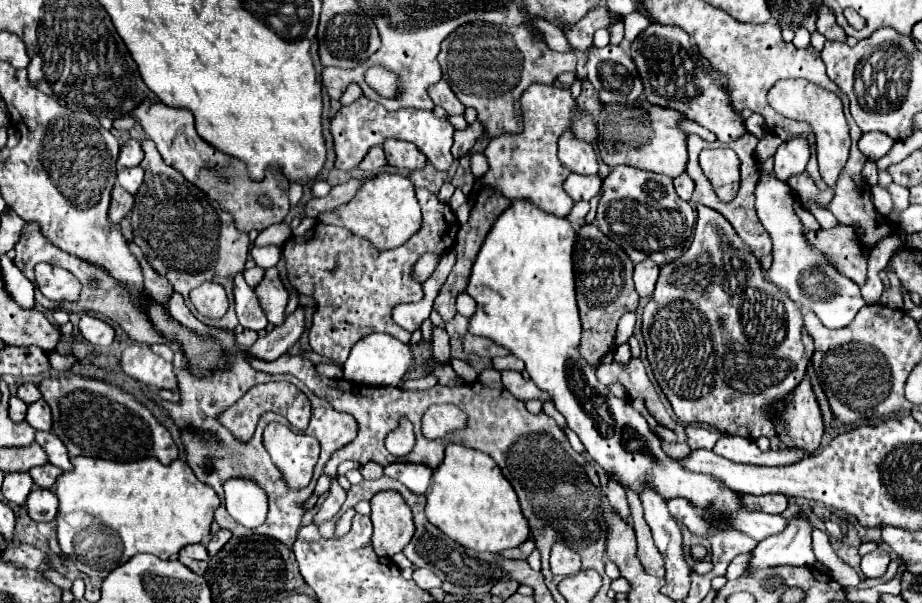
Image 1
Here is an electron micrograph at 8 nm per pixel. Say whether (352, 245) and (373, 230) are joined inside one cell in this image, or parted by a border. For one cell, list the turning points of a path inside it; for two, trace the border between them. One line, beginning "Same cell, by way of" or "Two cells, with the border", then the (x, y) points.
Two cells, with the border (319, 222), (347, 228), (356, 236), (371, 240), (372, 244), (375, 244), (380, 250), (397, 248), (405, 244), (420, 229), (422, 215), (417, 197)

